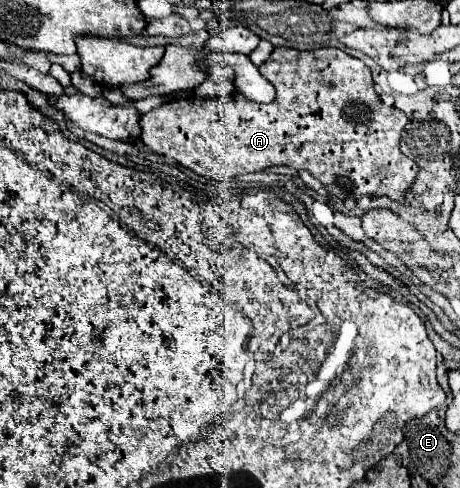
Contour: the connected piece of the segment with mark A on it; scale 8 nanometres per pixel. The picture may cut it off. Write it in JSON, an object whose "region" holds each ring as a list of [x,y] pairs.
{"region":[[[276,47],[270,59],[260,65],[260,73],[276,89],[272,103],[262,105],[236,91],[214,99],[174,99],[142,115],[142,143],[150,151],[172,157],[182,167],[214,181],[264,171],[272,165],[290,165],[308,169],[338,199],[360,199],[362,195],[386,195],[394,201],[404,199],[412,179],[418,175],[418,165],[400,153],[400,133],[408,119],[396,107],[386,107],[380,101],[374,93],[370,69],[360,59],[334,47],[314,51]]]}

